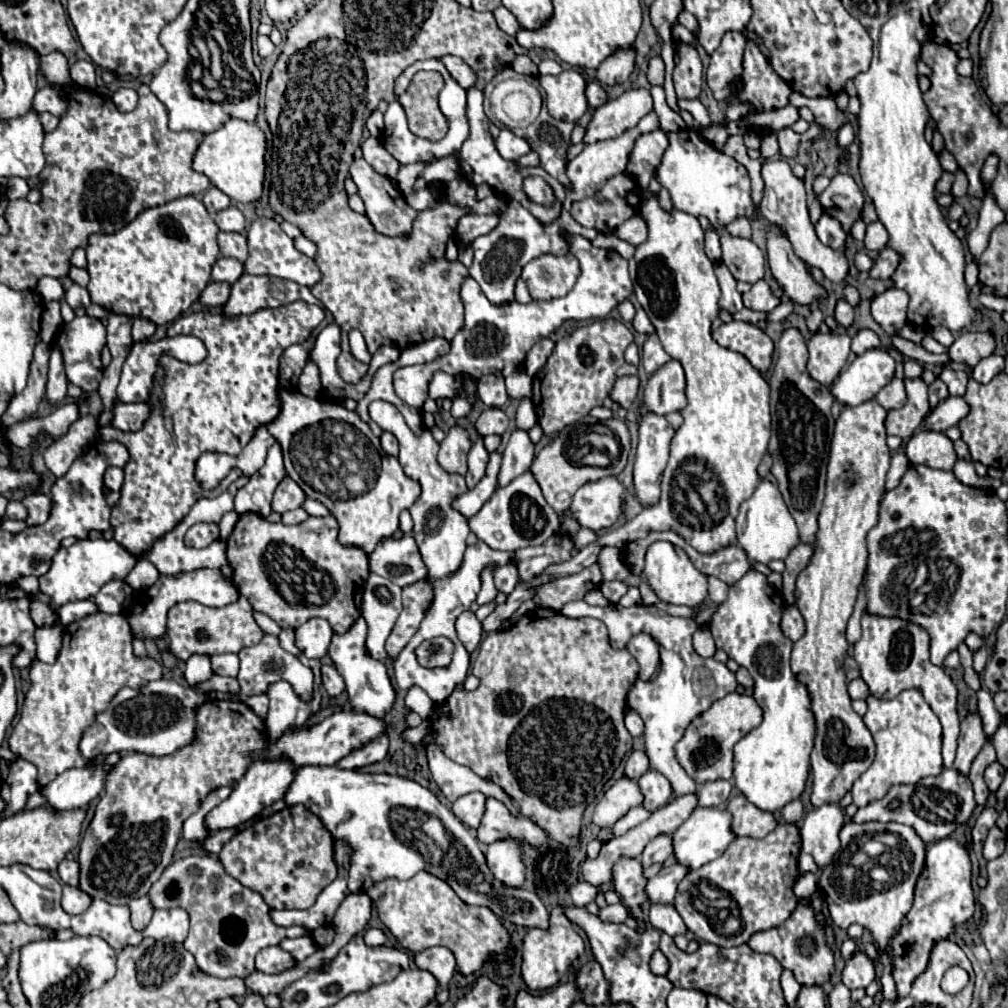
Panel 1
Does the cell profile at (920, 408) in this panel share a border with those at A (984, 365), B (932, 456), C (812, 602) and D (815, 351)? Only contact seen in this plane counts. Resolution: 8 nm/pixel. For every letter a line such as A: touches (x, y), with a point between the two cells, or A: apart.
A: apart
B: touches (915, 432)
C: touches (884, 423)
D: apart

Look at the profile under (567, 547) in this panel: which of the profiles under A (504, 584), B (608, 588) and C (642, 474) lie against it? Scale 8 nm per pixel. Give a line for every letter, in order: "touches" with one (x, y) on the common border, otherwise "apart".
A: touches (517, 569)
B: apart
C: apart

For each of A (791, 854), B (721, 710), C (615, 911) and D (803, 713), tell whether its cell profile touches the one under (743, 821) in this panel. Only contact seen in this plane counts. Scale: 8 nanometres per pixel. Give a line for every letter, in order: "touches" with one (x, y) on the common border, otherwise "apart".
A: touches (762, 837)
B: apart
C: apart
D: touches (756, 805)

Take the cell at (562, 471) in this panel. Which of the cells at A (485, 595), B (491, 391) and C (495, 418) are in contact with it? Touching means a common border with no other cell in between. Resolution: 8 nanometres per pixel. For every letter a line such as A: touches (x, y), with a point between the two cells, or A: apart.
A: apart
B: apart
C: apart

